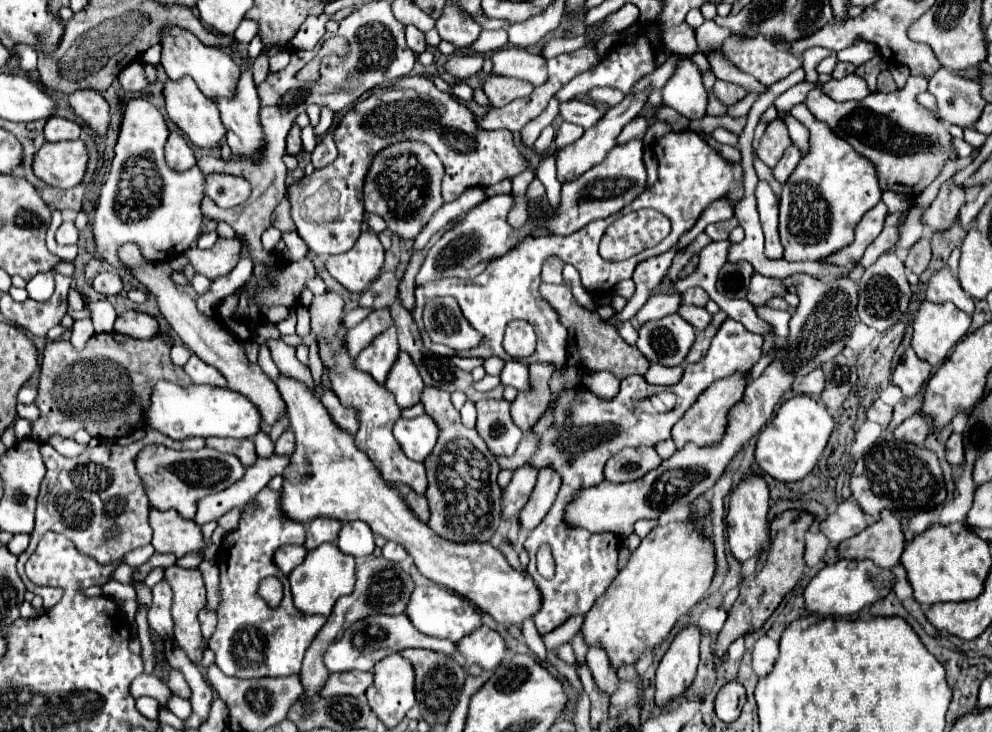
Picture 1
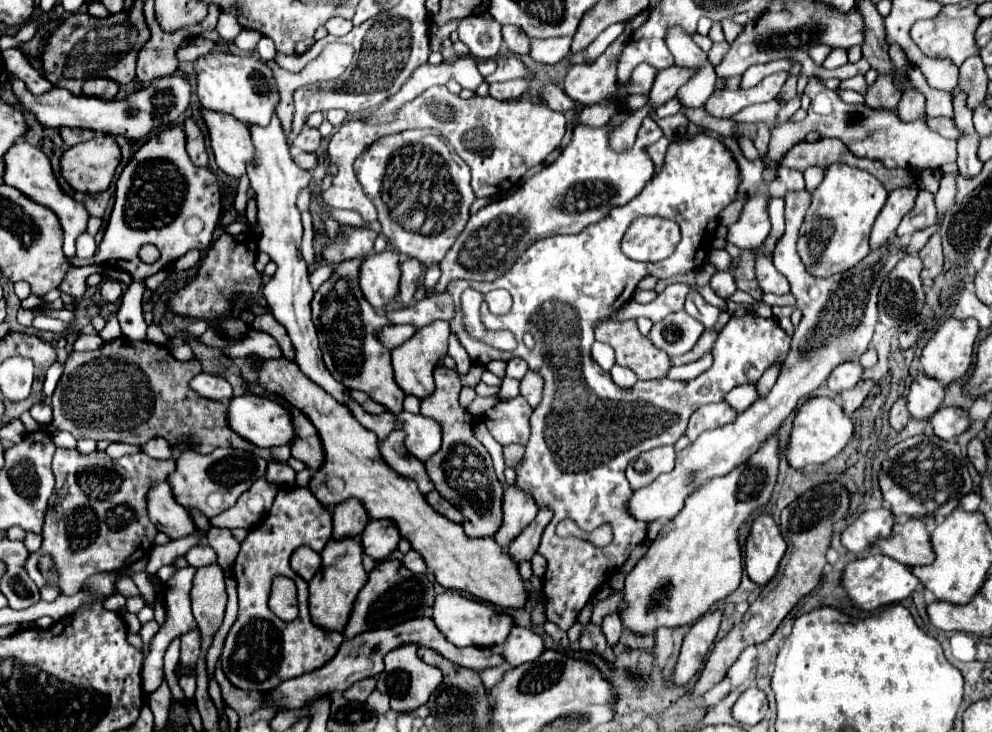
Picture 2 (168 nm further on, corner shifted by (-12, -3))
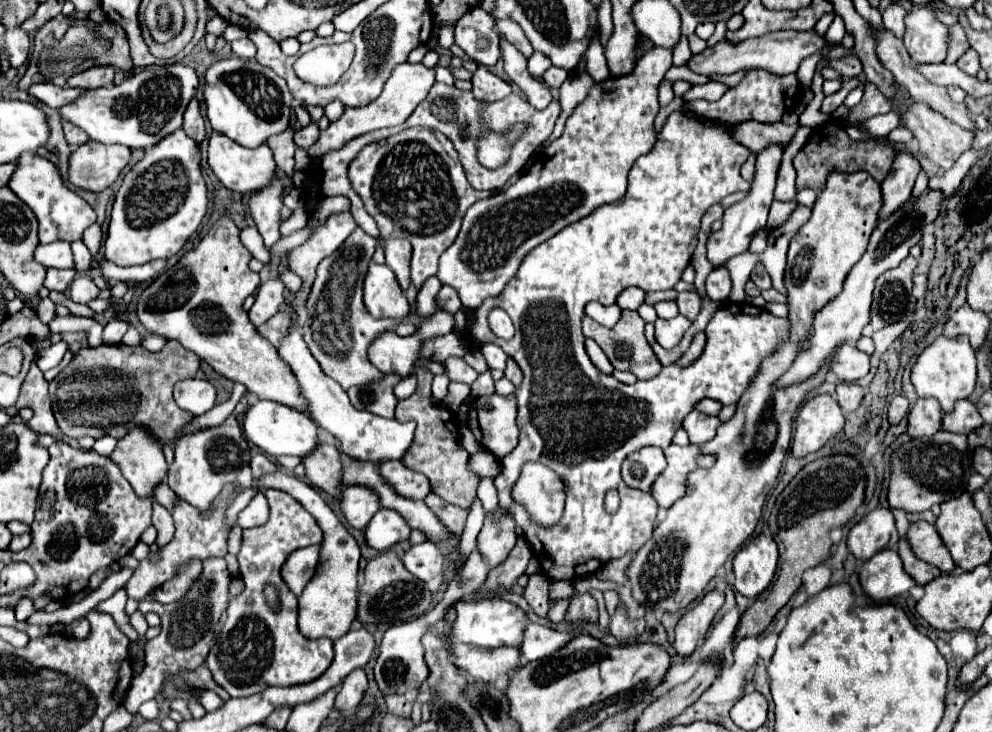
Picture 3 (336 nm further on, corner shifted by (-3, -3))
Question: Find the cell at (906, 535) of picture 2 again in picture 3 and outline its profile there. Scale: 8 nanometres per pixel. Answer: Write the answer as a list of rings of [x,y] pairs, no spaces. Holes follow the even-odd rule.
[[[913,522],[907,530],[907,540],[917,554],[917,558],[927,560],[929,564],[937,566],[941,572],[949,574],[955,570],[955,562],[951,560],[951,554],[947,552],[947,546],[943,544],[937,528],[927,522]]]

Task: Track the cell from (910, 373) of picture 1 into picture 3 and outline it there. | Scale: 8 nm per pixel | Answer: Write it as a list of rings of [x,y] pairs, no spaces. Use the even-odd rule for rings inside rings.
[[[919,398],[917,404],[909,412],[909,426],[907,434],[911,438],[921,438],[921,436],[935,436],[941,430],[941,408],[939,402],[935,400],[925,400]]]

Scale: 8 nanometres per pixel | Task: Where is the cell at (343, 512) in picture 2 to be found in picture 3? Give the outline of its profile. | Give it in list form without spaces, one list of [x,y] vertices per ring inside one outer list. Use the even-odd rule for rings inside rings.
[[[359,486],[343,488],[341,510],[351,528],[363,530],[379,508],[381,508],[379,496],[375,496],[371,488],[359,488]]]

